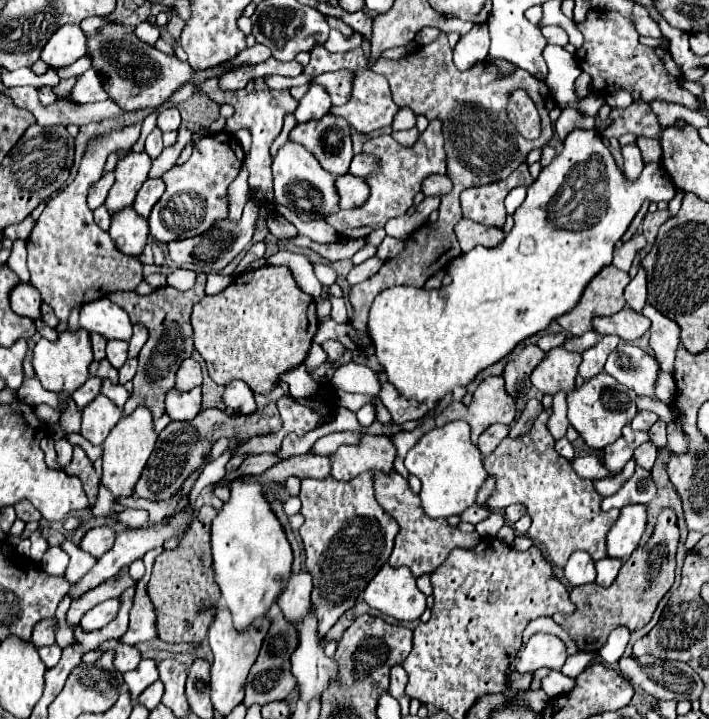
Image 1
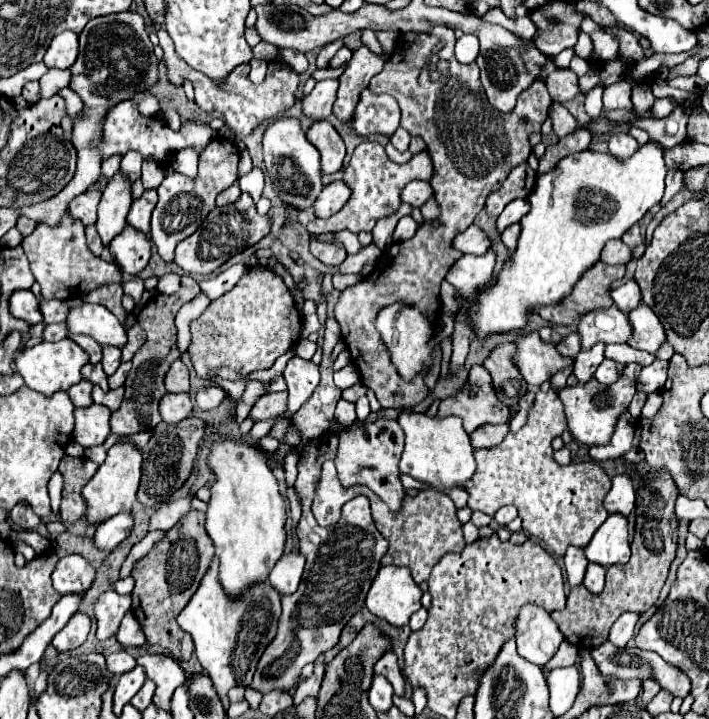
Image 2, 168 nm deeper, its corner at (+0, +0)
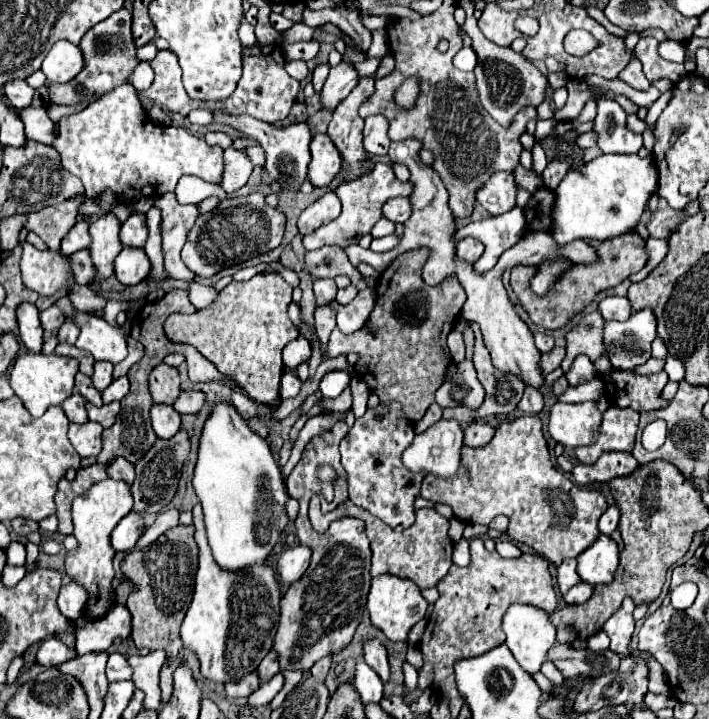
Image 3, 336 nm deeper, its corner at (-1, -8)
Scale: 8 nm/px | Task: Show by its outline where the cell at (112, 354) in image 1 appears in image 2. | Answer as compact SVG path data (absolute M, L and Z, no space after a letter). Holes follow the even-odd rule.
M113 345L111 347L103 347L103 369L107 375L113 375L117 371L117 367L121 365L121 349L115 349Z

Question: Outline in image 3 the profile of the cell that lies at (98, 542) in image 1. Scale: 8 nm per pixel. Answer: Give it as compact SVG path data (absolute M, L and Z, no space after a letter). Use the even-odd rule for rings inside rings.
M130 511L112 531L112 547L116 551L130 551L134 549L136 541L144 533L144 517L136 511Z

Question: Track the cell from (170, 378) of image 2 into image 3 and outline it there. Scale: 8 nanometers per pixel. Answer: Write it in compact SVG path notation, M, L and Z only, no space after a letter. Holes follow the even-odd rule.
M166 363L156 365L156 369L148 377L148 387L154 403L172 405L180 395L180 377L178 371Z

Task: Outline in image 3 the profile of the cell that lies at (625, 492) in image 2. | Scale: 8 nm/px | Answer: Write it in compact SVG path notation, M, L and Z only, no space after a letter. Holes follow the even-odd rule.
M616 505L608 507L608 509L604 511L604 515L600 517L600 533L602 533L602 535L612 535L612 533L616 531L616 527L618 527L618 519L620 519L618 507L616 507Z

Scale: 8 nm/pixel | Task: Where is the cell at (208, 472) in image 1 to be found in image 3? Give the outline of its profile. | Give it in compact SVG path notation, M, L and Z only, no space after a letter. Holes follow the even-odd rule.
M284 373L282 375L282 385L280 385L280 395L282 397L296 397L300 393L300 379L294 373Z

